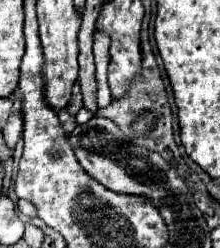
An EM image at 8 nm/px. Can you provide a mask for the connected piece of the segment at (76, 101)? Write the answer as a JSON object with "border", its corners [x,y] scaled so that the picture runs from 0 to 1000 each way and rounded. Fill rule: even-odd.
{"border":[[[359,335],[332,343],[332,391],[323,391],[323,415],[305,431],[305,448],[323,464],[350,464],[350,448],[377,431],[377,391],[368,391],[368,359],[359,359]]]}

